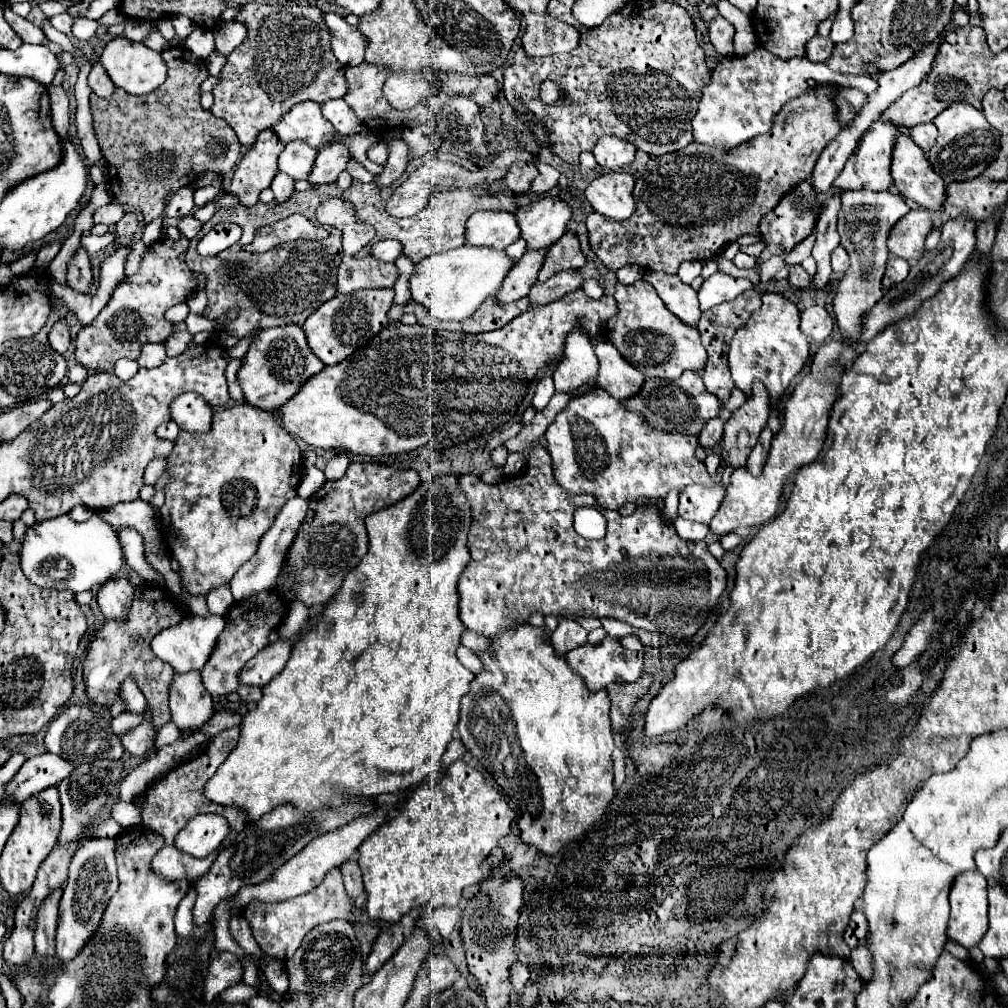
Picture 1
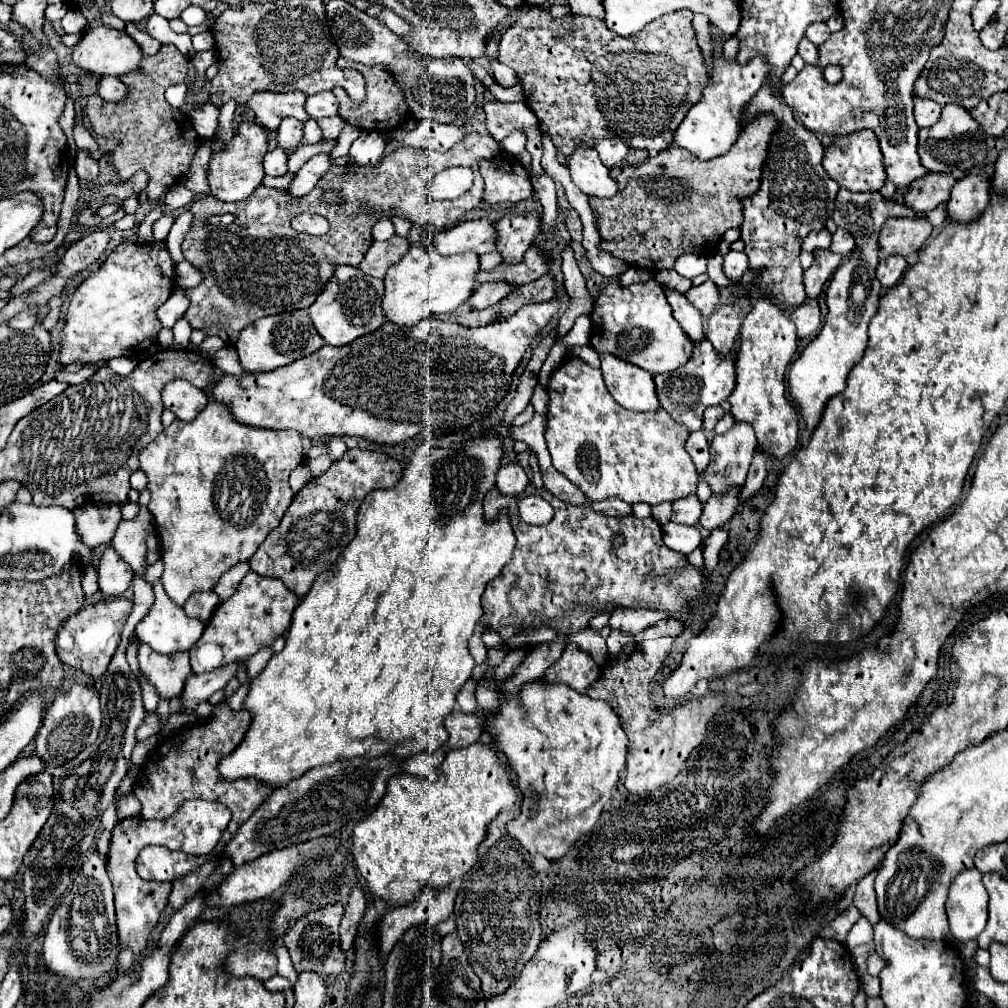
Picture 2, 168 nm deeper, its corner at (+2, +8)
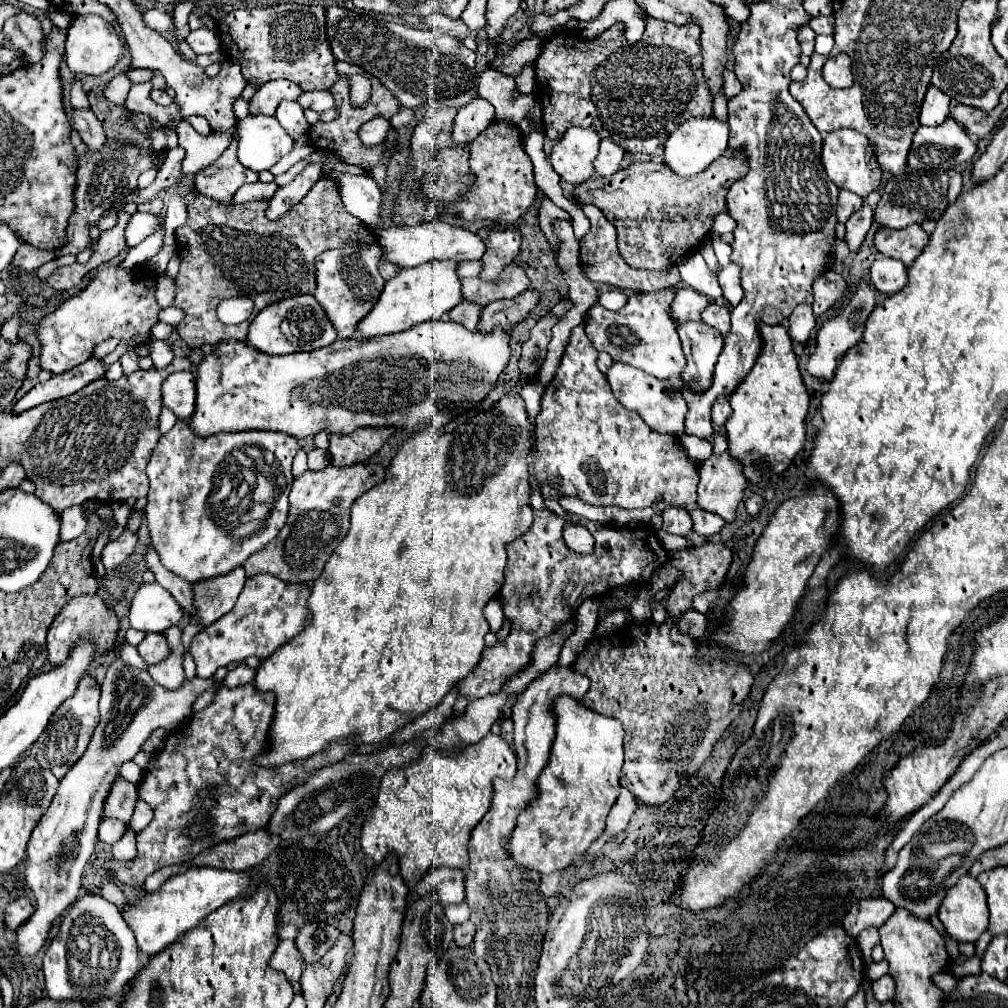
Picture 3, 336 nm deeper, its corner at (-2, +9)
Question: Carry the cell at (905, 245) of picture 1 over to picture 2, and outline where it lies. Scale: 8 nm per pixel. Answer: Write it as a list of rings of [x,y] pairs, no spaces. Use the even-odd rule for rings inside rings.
[[[892,217],[884,223],[878,241],[882,251],[886,251],[888,255],[910,257],[924,247],[930,233],[932,225],[924,217],[920,219]]]

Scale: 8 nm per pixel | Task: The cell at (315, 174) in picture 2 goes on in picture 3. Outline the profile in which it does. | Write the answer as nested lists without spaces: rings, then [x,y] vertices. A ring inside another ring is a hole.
[[[306,166],[290,184],[278,188],[266,208],[268,220],[278,220],[284,212],[288,212],[294,204],[298,204],[320,178],[322,172],[318,166]]]

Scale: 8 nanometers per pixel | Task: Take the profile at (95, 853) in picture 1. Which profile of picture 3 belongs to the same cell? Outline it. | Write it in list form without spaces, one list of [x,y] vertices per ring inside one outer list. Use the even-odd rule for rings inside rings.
[[[84,894],[74,906],[68,908],[56,938],[44,954],[46,996],[54,1002],[84,1002],[96,1004],[116,992],[124,990],[128,980],[138,976],[142,968],[140,950],[134,932],[122,920],[120,910],[100,894]]]

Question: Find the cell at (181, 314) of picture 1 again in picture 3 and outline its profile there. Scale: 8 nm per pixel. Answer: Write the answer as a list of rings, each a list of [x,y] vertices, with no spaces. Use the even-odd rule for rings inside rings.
[[[170,306],[170,308],[162,308],[162,310],[160,310],[158,320],[160,320],[160,322],[166,322],[166,324],[170,324],[170,326],[176,326],[176,324],[180,324],[182,316],[184,316],[184,312],[182,312],[180,308]]]

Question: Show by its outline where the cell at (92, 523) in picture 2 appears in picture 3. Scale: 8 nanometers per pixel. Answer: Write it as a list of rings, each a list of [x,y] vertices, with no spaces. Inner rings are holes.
[[[72,506],[60,512],[60,542],[74,540],[86,530],[86,510]]]

